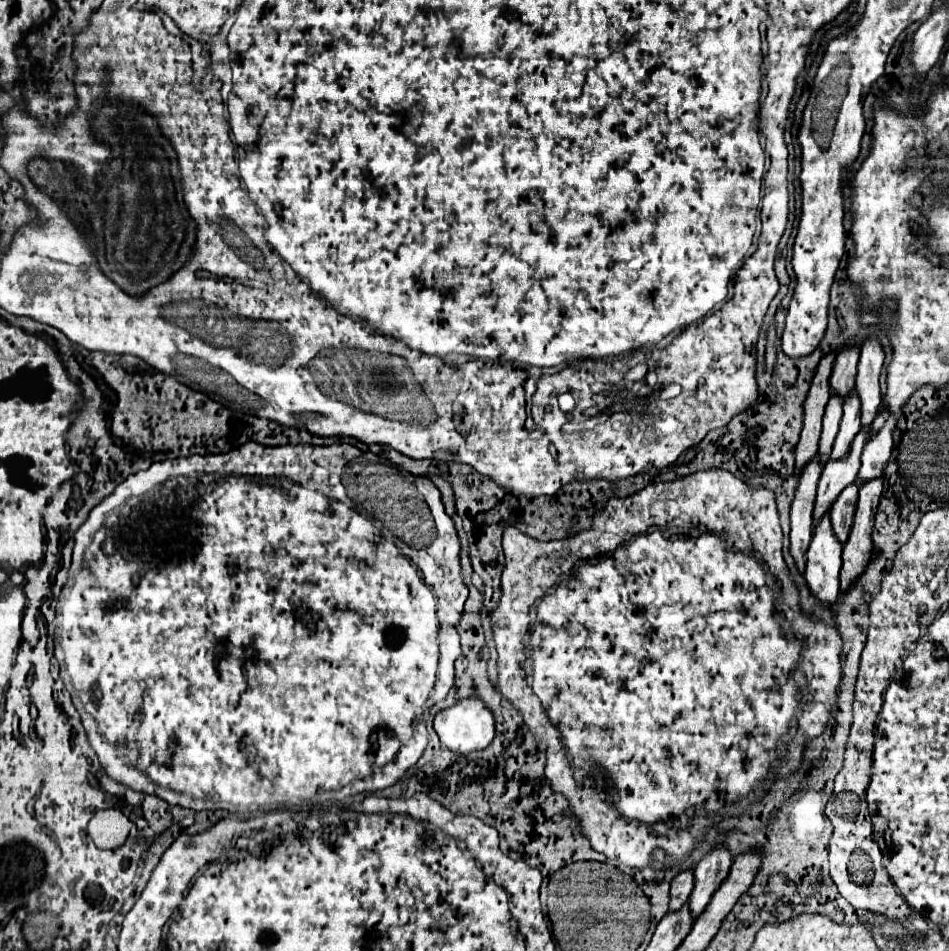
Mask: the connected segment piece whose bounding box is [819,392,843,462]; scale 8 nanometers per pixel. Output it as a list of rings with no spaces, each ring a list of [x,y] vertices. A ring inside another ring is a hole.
[[[833,392],[831,398],[829,398],[829,402],[827,402],[827,408],[825,408],[823,432],[821,432],[821,440],[819,440],[819,454],[821,454],[821,460],[823,460],[823,462],[829,460],[831,444],[833,444],[833,440],[835,440],[835,432],[839,430],[841,404],[843,404],[843,398]]]

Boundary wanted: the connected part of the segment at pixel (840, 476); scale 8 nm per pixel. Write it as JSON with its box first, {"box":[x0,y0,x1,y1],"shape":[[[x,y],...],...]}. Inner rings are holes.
{"box":[813,402,889,522],"shape":[[[881,402],[875,420],[869,424],[869,428],[861,428],[857,432],[857,436],[853,438],[849,452],[839,458],[839,460],[829,460],[823,468],[821,480],[819,480],[819,488],[817,488],[817,500],[815,500],[815,512],[813,512],[813,522],[823,516],[823,512],[827,512],[827,508],[831,508],[831,504],[835,502],[835,498],[839,496],[839,492],[855,482],[857,472],[861,468],[861,452],[865,448],[865,444],[885,426],[889,418],[889,410],[887,406]]]}

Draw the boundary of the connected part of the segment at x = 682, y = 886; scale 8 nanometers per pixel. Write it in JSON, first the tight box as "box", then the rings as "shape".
{"box":[669,870,693,912],"shape":[[[685,870],[677,874],[671,882],[671,900],[669,900],[669,912],[679,910],[685,902],[687,896],[691,894],[691,884],[693,884],[693,870]]]}

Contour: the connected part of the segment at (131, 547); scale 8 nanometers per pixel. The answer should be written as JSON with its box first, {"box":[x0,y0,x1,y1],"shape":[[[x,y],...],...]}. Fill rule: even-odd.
{"box":[53,442,467,814],"shape":[[[247,442],[223,454],[207,454],[207,456],[195,454],[187,458],[155,462],[147,470],[131,474],[125,482],[121,482],[115,488],[113,494],[107,496],[91,510],[87,520],[74,534],[69,578],[61,590],[63,594],[60,594],[58,598],[60,605],[53,621],[55,626],[54,656],[59,662],[60,677],[71,695],[72,702],[79,712],[81,724],[87,732],[87,740],[91,748],[95,750],[99,764],[105,768],[109,778],[137,792],[157,796],[165,800],[169,806],[191,808],[195,812],[221,809],[230,813],[245,814],[274,811],[288,802],[297,806],[301,803],[322,804],[332,801],[332,798],[333,801],[342,801],[348,796],[359,793],[383,790],[387,786],[393,786],[423,756],[423,750],[428,744],[428,735],[423,724],[427,721],[430,708],[445,700],[445,696],[453,688],[453,662],[459,658],[459,652],[461,652],[459,634],[455,630],[459,616],[463,612],[463,604],[467,600],[467,586],[463,582],[461,564],[459,564],[461,542],[459,542],[451,516],[447,516],[443,508],[439,490],[427,476],[413,476],[411,472],[399,476],[399,492],[395,492],[395,496],[391,496],[391,504],[387,504],[387,524],[383,524],[381,528],[387,530],[393,536],[393,540],[399,542],[399,548],[403,548],[405,556],[399,552],[399,548],[395,548],[391,540],[385,540],[381,530],[369,518],[337,502],[337,500],[347,500],[347,492],[343,492],[343,482],[341,482],[343,464],[348,464],[358,457],[365,459],[368,457],[370,461],[369,453],[370,451],[364,453],[350,444],[261,446],[257,442]],[[315,466],[325,466],[329,470],[331,476],[327,484],[311,482],[311,472]],[[403,538],[405,540],[429,538],[429,542],[415,544],[415,542],[405,542]],[[407,556],[411,558],[409,566],[413,566],[417,574],[403,574],[403,562]]]}

